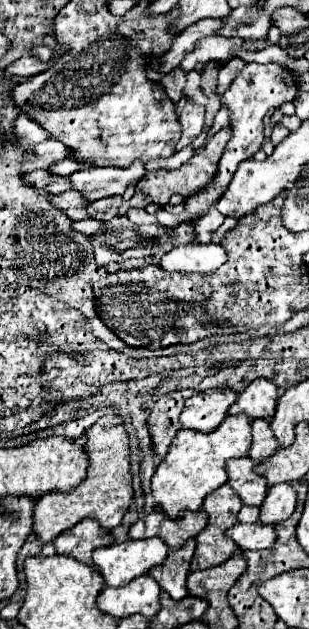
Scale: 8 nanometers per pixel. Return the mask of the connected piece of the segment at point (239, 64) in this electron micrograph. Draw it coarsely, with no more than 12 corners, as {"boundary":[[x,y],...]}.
{"boundary":[[240,57],[230,59],[218,75],[218,95],[246,67]]}

